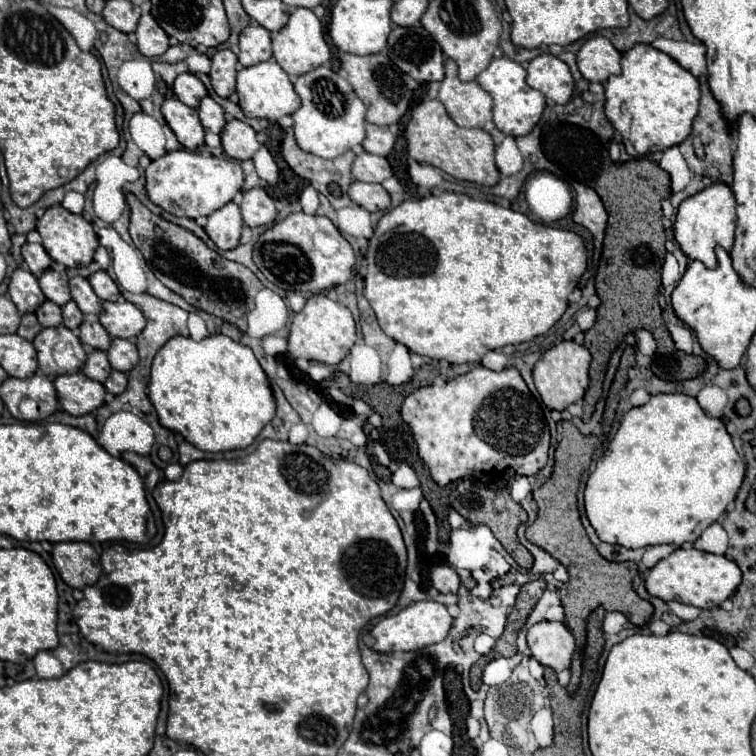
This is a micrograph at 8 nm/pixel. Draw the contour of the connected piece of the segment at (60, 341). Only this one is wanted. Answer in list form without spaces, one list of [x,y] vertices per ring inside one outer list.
[[[64,325],[42,329],[32,343],[38,351],[38,367],[52,377],[80,371],[87,358],[79,338]]]

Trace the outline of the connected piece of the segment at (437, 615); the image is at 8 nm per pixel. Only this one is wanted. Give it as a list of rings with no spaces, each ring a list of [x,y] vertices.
[[[418,601],[408,605],[406,609],[394,614],[389,613],[379,619],[370,631],[374,637],[374,651],[380,653],[396,653],[396,651],[416,651],[428,645],[434,645],[442,641],[452,627],[452,617],[446,609],[446,605],[436,603],[436,601]]]

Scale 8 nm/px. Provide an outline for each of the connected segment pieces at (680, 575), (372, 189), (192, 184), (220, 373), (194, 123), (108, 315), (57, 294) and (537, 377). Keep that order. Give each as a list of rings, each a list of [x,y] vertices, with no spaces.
[[[680,547],[670,557],[658,561],[648,577],[646,577],[646,589],[650,595],[660,597],[662,601],[680,601],[686,605],[694,605],[698,609],[714,609],[720,607],[722,601],[732,597],[738,583],[742,581],[740,567],[724,557],[714,553],[704,553],[694,547]]]
[[[354,181],[348,191],[350,199],[368,211],[386,211],[390,207],[388,191],[378,183]]]
[[[182,149],[166,153],[160,159],[152,161],[150,167],[146,169],[148,197],[164,211],[190,219],[196,219],[200,215],[210,215],[216,209],[224,207],[242,189],[242,183],[244,183],[244,173],[238,161],[220,159],[198,150]]]
[[[180,335],[172,337],[154,357],[148,395],[160,423],[166,429],[180,433],[194,447],[210,453],[248,447],[276,413],[276,401],[270,389],[270,381],[252,349],[248,345],[232,341],[226,335],[210,335],[202,341]]]
[[[168,97],[162,105],[162,113],[178,141],[186,149],[198,149],[204,145],[204,129],[198,119],[198,111],[186,107],[178,97]]]
[[[104,301],[102,313],[100,313],[100,323],[112,337],[134,339],[146,327],[146,317],[134,303]]]
[[[48,269],[48,271],[38,279],[38,283],[40,283],[40,289],[42,289],[42,293],[46,295],[46,299],[54,301],[56,305],[62,307],[62,305],[66,305],[66,303],[70,301],[68,283],[62,279],[60,273]]]
[[[562,341],[550,351],[546,351],[534,367],[534,383],[544,405],[548,409],[564,411],[570,403],[576,403],[578,399],[582,399],[588,387],[588,367],[590,367],[588,349],[574,341]]]

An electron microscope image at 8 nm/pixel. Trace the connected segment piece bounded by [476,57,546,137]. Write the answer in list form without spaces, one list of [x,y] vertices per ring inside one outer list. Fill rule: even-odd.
[[[498,57],[498,59],[492,59],[492,63],[488,65],[488,69],[484,69],[478,79],[480,87],[484,91],[488,91],[494,99],[494,125],[506,133],[506,135],[512,135],[512,137],[520,137],[520,135],[528,135],[534,125],[538,123],[544,107],[546,107],[546,99],[540,91],[532,89],[528,83],[526,83],[526,69],[508,59],[508,57]]]

